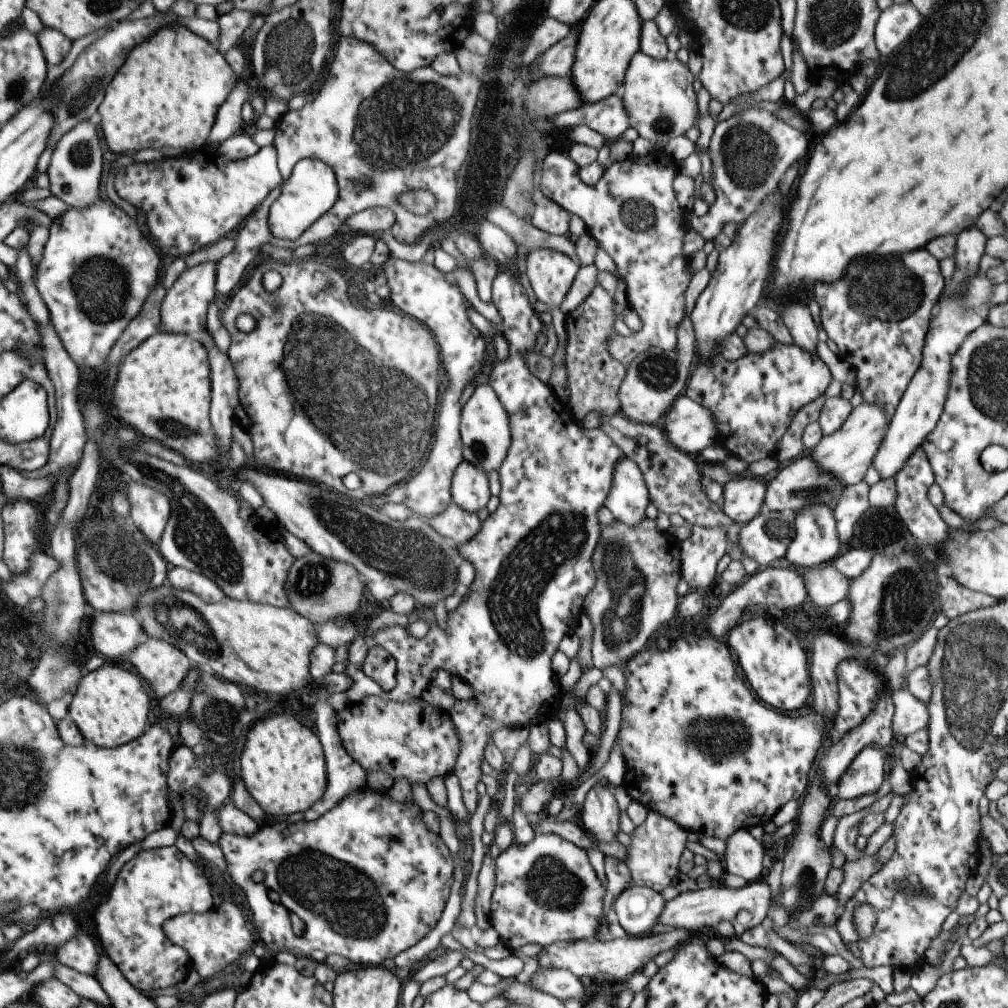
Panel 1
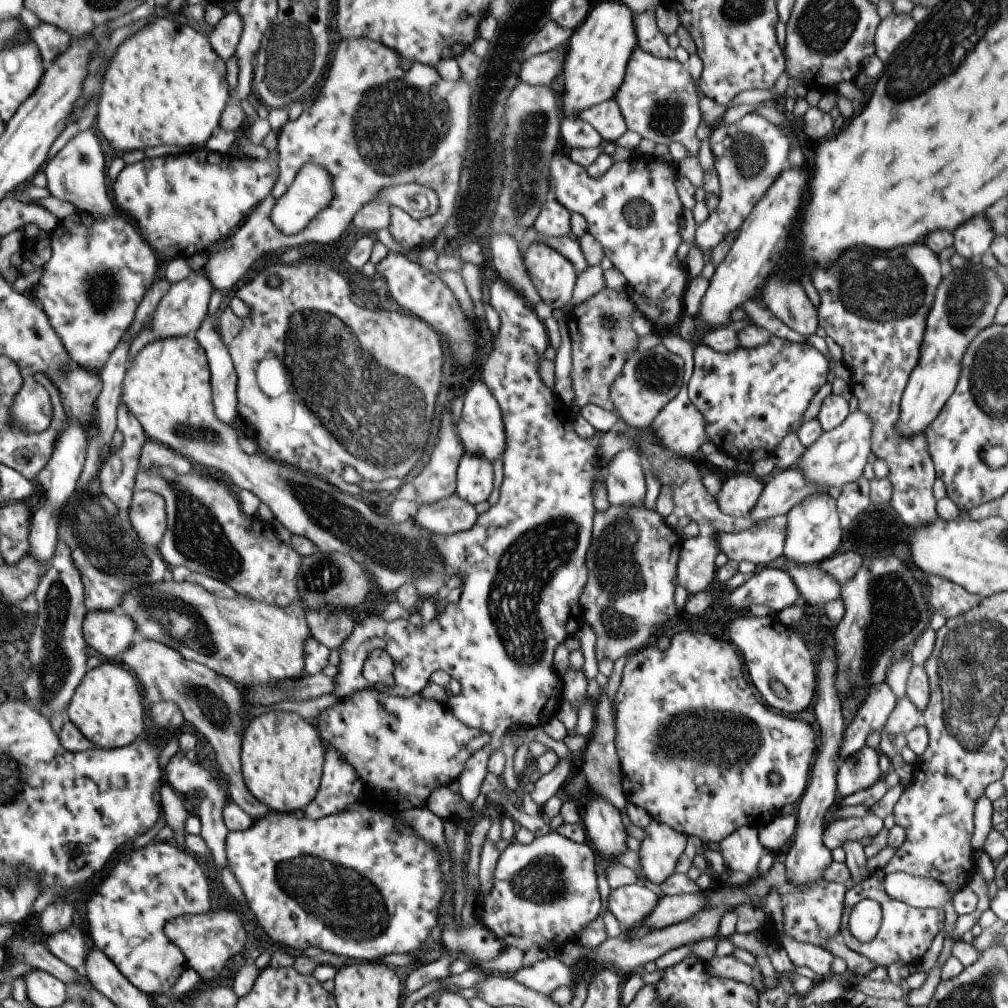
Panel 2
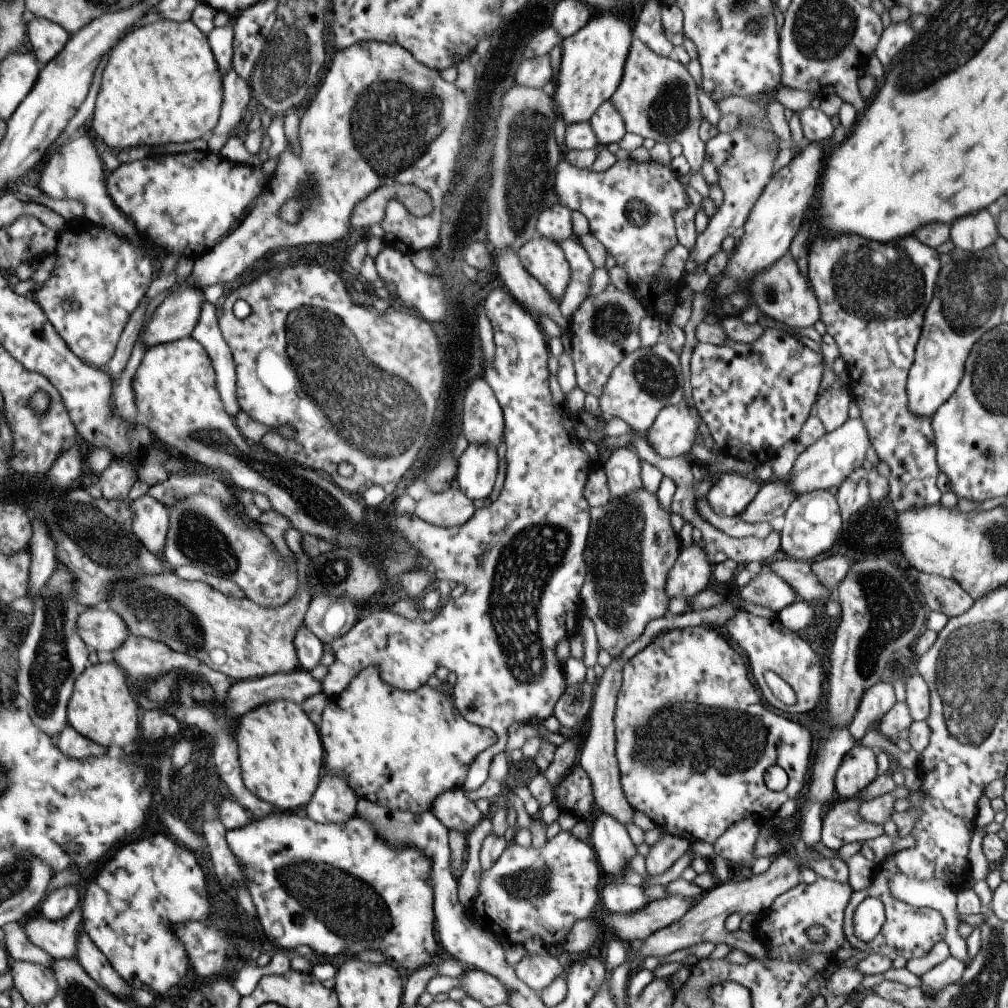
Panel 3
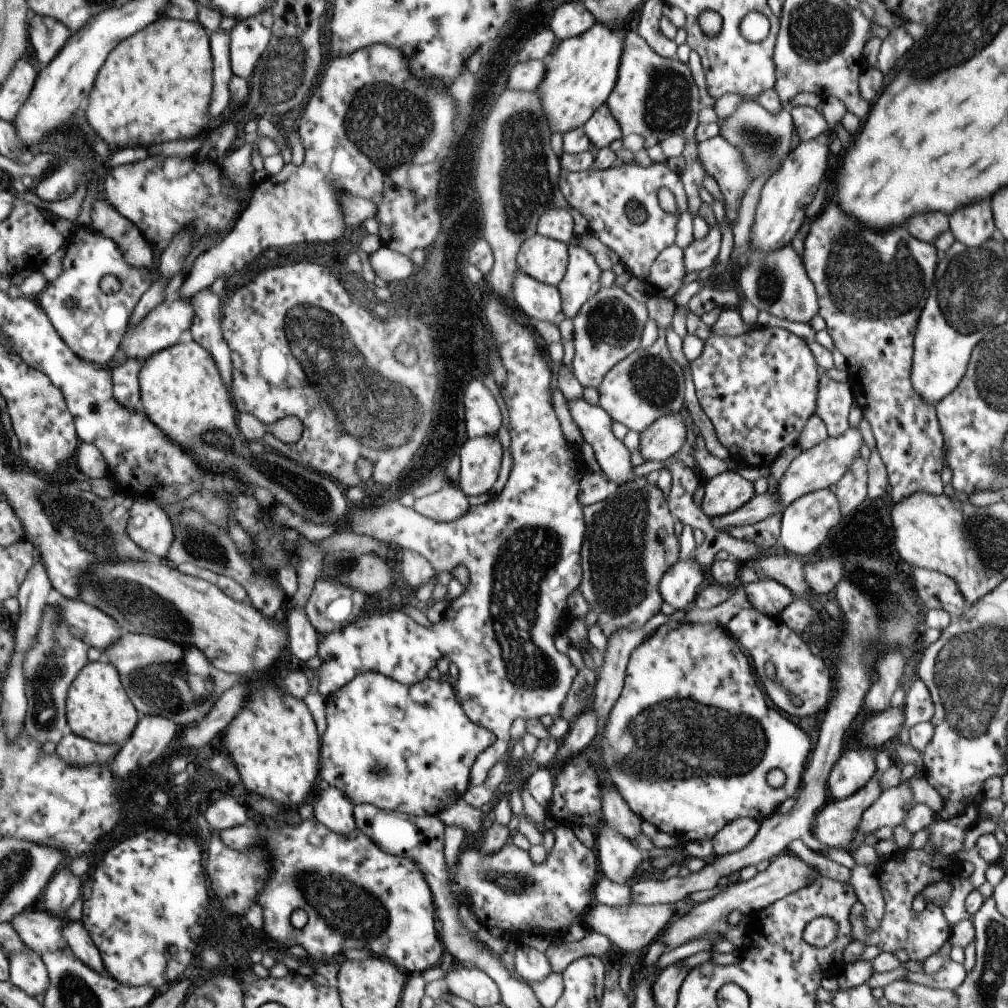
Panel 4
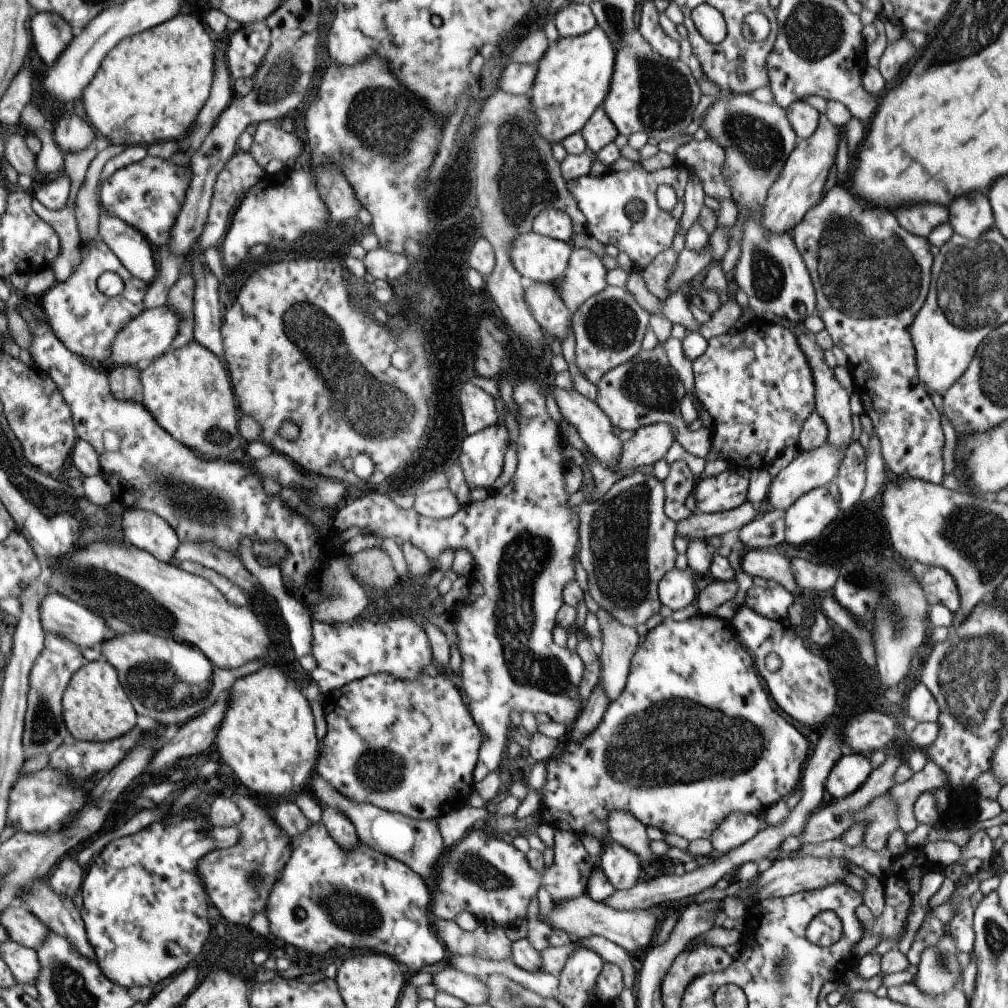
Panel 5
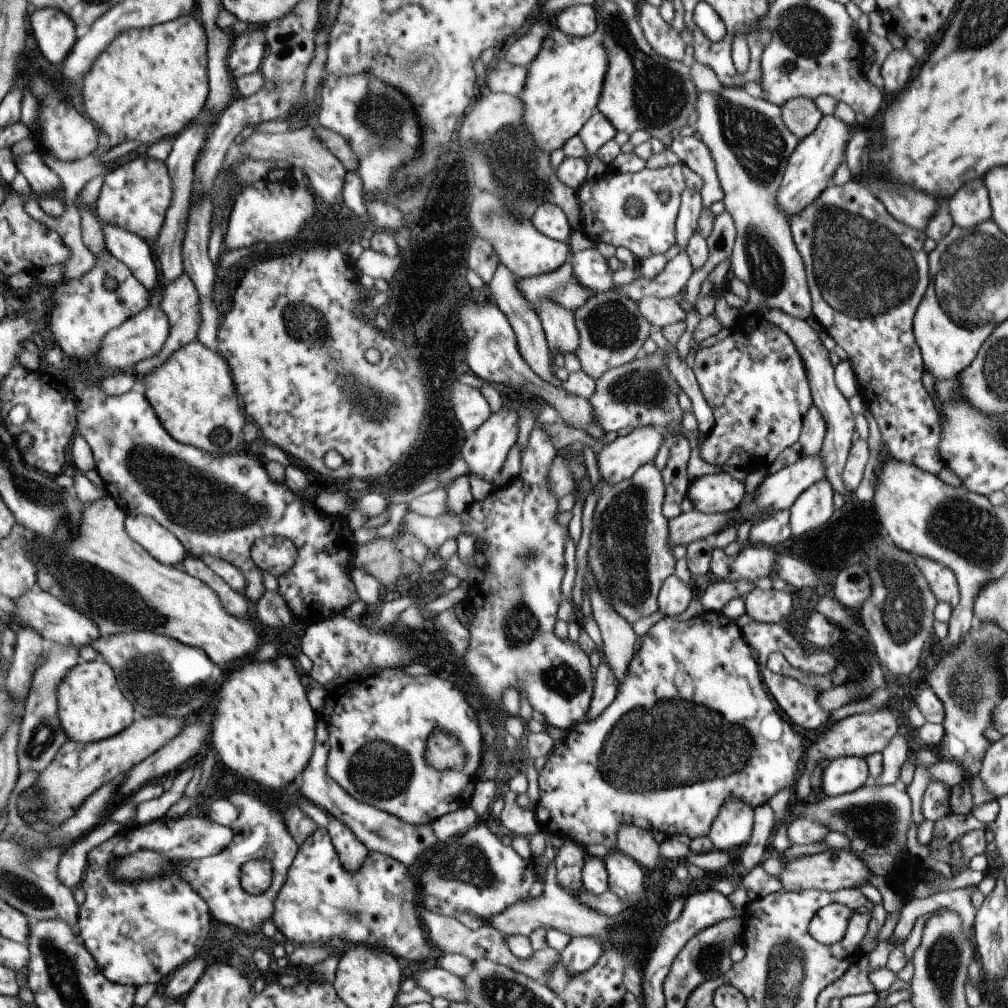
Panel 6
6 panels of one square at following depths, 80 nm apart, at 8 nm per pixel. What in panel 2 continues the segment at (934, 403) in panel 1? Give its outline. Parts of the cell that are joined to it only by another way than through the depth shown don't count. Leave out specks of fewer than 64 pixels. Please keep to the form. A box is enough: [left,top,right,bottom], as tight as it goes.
[893,256,1006,440]

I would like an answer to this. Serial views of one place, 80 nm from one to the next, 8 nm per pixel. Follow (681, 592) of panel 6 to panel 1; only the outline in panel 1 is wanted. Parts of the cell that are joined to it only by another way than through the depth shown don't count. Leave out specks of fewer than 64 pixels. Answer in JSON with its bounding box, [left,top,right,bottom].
[679,527,728,591]

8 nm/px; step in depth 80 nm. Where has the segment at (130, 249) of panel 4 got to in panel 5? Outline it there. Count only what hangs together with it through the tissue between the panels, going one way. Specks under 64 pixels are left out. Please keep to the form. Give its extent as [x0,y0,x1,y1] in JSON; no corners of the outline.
[100,212,157,286]

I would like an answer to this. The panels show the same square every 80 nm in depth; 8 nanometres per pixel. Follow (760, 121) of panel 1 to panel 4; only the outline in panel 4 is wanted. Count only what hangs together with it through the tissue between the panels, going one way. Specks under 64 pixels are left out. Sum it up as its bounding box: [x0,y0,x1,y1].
[682,135,753,274]

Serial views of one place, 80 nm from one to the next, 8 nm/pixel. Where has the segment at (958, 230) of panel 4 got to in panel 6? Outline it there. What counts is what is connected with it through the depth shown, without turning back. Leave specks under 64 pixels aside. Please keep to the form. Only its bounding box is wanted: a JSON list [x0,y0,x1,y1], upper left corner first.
[947,180,992,229]

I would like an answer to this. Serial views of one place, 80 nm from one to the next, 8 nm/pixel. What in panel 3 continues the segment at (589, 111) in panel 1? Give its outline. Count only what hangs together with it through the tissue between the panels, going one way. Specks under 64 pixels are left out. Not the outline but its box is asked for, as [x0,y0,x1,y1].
[588,101,626,147]

